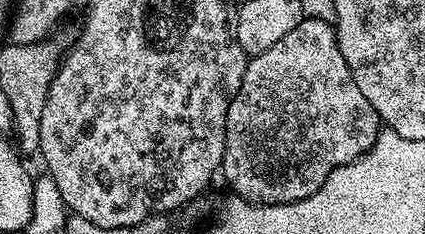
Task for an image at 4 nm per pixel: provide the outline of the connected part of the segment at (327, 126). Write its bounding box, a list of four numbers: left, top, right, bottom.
[222,17,382,205]

